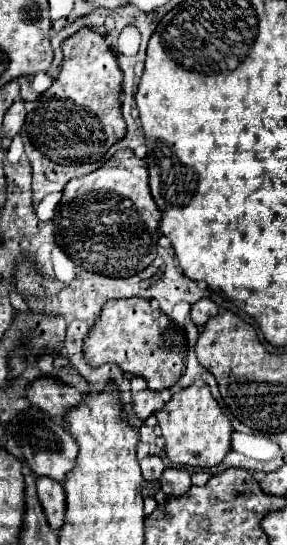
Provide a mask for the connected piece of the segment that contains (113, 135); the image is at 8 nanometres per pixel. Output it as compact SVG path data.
M83 27L73 37L65 39L61 49L61 73L27 113L25 131L31 143L55 163L95 163L127 133L119 103L123 73L103 35L89 27Z

